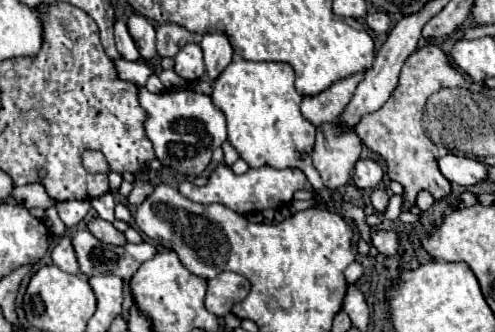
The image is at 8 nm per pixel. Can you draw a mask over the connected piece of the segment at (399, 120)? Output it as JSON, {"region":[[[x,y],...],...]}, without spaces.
{"region":[[[426,45],[414,51],[406,59],[400,73],[398,87],[394,89],[390,99],[378,111],[374,111],[374,115],[366,115],[366,119],[358,123],[356,135],[362,139],[362,143],[370,151],[378,153],[386,161],[388,177],[398,181],[404,187],[404,207],[402,207],[404,211],[408,211],[414,205],[416,195],[422,189],[426,189],[434,199],[444,199],[450,193],[450,181],[442,173],[436,173],[436,159],[446,155],[448,149],[436,147],[424,135],[424,129],[422,129],[422,113],[424,113],[426,99],[444,87],[470,89],[470,85],[472,83],[468,83],[454,67],[448,65],[448,59],[442,49],[434,45]]]}

